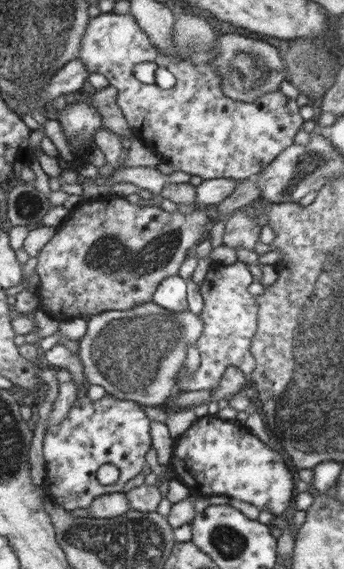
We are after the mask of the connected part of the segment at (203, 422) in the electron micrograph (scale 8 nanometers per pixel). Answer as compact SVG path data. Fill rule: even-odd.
M207 414L197 419L180 437L173 441L168 464L191 495L210 497L226 495L255 505L260 511L268 509L277 522L282 514L292 512L296 487L294 475L282 455L264 444L238 420L223 421Z

